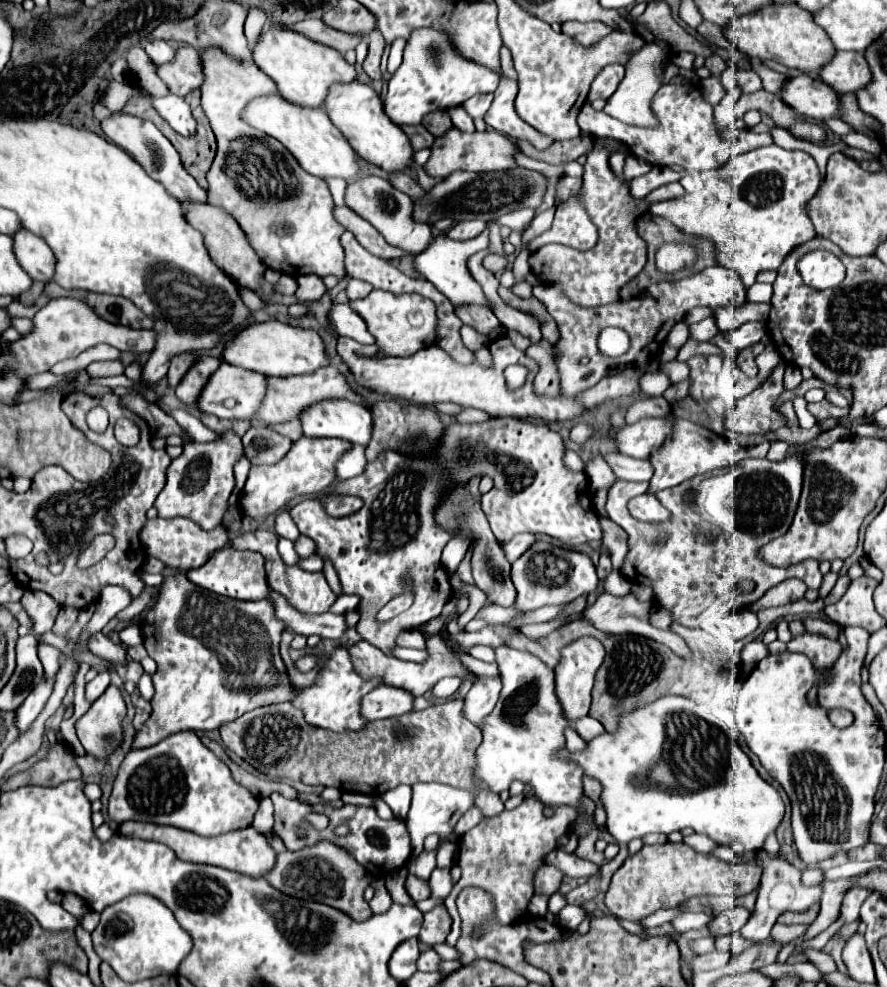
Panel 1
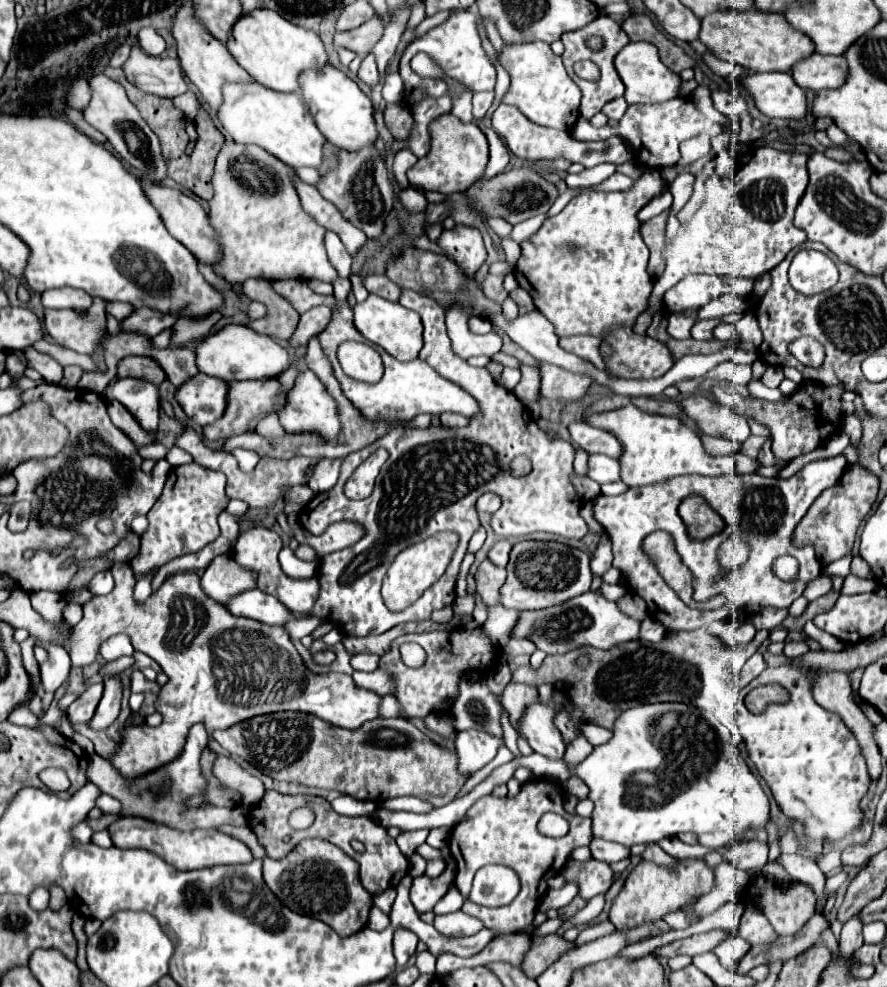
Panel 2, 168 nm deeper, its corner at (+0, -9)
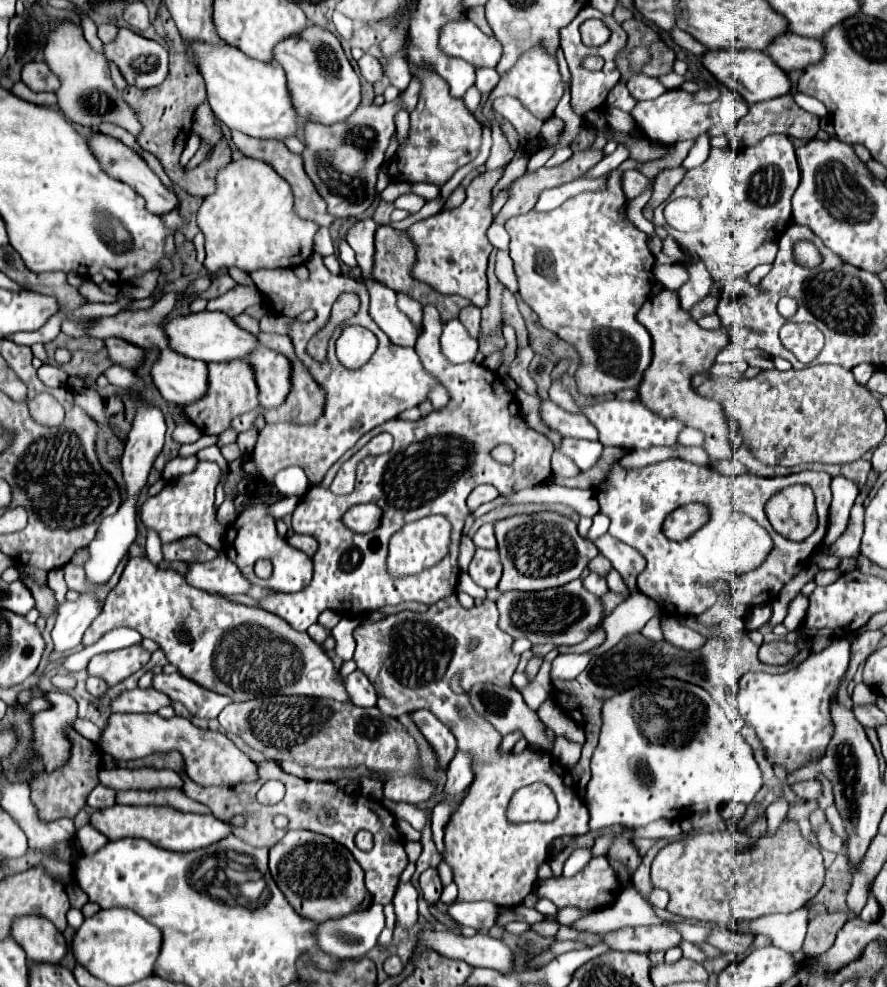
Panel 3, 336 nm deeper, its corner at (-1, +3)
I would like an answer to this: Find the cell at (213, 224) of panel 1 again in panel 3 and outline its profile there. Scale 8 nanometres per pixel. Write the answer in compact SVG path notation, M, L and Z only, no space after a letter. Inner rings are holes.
M100 134L100 136L96 136L96 138L88 140L88 142L90 142L90 148L94 150L94 154L98 156L102 168L104 168L112 178L116 178L116 180L120 180L120 182L126 182L126 184L128 184L130 188L134 188L140 196L144 196L148 212L162 216L162 214L180 210L180 198L178 198L178 194L176 194L174 190L166 188L166 186L162 184L162 180L148 168L148 164L146 164L134 150L130 150L128 146L124 146L120 140L110 138L110 136L104 136L104 134Z

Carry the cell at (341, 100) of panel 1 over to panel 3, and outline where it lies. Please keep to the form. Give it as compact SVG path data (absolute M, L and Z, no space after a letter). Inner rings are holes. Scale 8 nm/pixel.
M312 26L304 36L294 36L276 46L276 64L280 64L288 76L288 92L292 106L306 122L338 124L348 120L360 106L360 78L348 62L338 38L326 28Z

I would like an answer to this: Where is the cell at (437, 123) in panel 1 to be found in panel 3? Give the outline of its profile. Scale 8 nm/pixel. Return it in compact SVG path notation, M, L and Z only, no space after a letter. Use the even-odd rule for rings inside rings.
M412 78L408 88L392 102L384 102L382 106L370 104L360 106L350 120L344 120L344 124L312 124L308 122L304 126L306 132L306 150L302 154L304 168L312 182L316 184L316 190L322 194L322 198L328 202L328 212L332 212L338 218L358 218L358 214L364 214L372 202L378 198L376 192L376 180L380 166L384 162L386 148L390 146L390 140L396 132L396 114L400 110L412 112L418 104L422 90L422 82L418 78Z

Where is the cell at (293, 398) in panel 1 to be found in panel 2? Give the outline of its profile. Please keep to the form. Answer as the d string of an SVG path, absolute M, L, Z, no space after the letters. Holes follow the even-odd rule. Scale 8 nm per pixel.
M275 378L229 382L227 412L223 412L215 424L203 426L205 440L215 442L243 434L251 418L273 408L275 390L279 390L279 382Z

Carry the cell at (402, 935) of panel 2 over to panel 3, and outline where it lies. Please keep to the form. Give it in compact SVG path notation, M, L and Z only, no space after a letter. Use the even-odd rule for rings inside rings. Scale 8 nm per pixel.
M400 884L400 888L394 894L394 906L396 906L396 926L402 930L410 930L418 922L418 892L416 888L408 884Z

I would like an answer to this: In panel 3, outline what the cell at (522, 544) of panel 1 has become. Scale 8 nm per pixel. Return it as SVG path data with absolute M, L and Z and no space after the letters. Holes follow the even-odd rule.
M484 524L474 536L472 536L474 544L478 548L488 548L488 550L496 550L496 536L494 536L494 526L492 524Z

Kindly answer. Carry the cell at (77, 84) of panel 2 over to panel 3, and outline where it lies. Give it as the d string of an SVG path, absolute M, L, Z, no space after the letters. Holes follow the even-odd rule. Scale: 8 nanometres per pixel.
M30 62L22 68L22 82L34 92L56 92L60 78L52 74L46 62Z

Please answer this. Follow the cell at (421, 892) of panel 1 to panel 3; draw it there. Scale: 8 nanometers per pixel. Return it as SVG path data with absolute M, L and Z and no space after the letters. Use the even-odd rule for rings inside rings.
M428 868L420 874L420 890L424 894L424 900L430 904L436 904L442 894L442 882L436 872L436 868Z

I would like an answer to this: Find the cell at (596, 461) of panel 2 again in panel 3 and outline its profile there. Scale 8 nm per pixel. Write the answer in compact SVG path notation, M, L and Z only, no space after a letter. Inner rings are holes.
M564 438L562 440L562 452L568 454L580 470L590 470L602 458L604 446L600 442L592 442L592 440Z

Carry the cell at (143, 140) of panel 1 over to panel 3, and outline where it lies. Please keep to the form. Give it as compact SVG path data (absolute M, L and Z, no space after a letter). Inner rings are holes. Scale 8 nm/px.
M68 22L56 26L56 30L48 34L44 60L50 66L50 70L60 76L60 90L56 92L56 96L58 96L58 106L66 114L68 120L80 126L88 126L88 128L98 128L98 124L102 122L112 122L128 130L132 136L138 136L142 132L138 114L122 98L122 94L118 92L118 88L114 86L110 78L108 60L102 54L96 54L88 46L80 28Z

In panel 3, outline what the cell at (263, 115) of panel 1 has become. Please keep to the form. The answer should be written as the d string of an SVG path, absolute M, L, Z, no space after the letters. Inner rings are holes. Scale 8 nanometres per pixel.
M190 44L190 48L196 52L194 62L200 66L206 82L208 104L212 104L212 112L222 124L226 124L230 130L240 130L254 138L272 138L280 142L298 134L298 112L292 108L286 74L278 64L252 60L228 44Z

